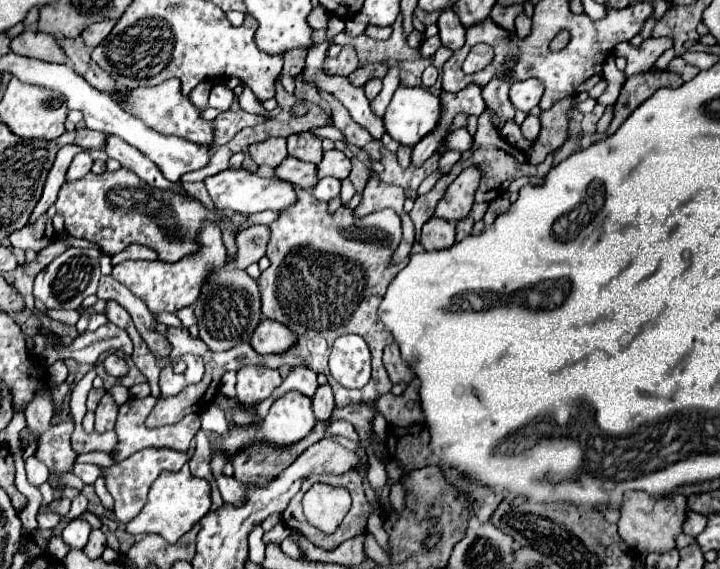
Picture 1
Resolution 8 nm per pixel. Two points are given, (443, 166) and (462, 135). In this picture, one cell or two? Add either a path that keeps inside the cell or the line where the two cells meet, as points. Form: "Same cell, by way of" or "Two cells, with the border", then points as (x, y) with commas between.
Two cells, with the border (439, 156), (448, 153), (448, 151), (460, 151), (460, 153), (462, 153)

